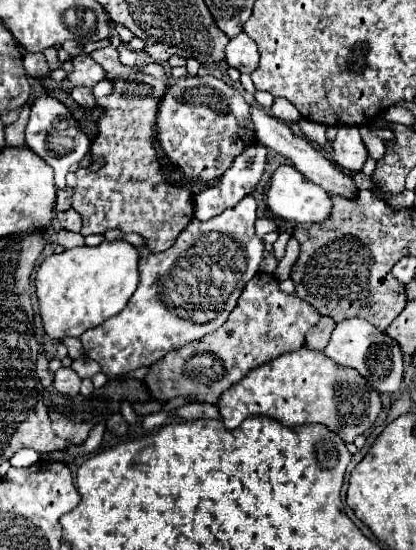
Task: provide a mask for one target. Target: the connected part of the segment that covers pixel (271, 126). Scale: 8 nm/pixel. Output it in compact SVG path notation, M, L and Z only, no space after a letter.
M252 105L250 107L250 119L252 119L252 125L254 125L254 131L256 131L256 139L268 147L268 149L274 149L276 153L282 153L286 159L292 161L292 165L304 173L312 183L320 185L322 189L326 189L328 193L334 193L334 195L342 195L342 197L348 197L352 199L356 195L356 185L352 181L352 177L348 173L344 173L340 167L334 167L330 159L324 157L322 151L318 151L312 143L308 143L304 137L296 137L290 127L286 123L282 123L280 119L274 119L272 115L268 115L264 109L260 109L258 105Z

